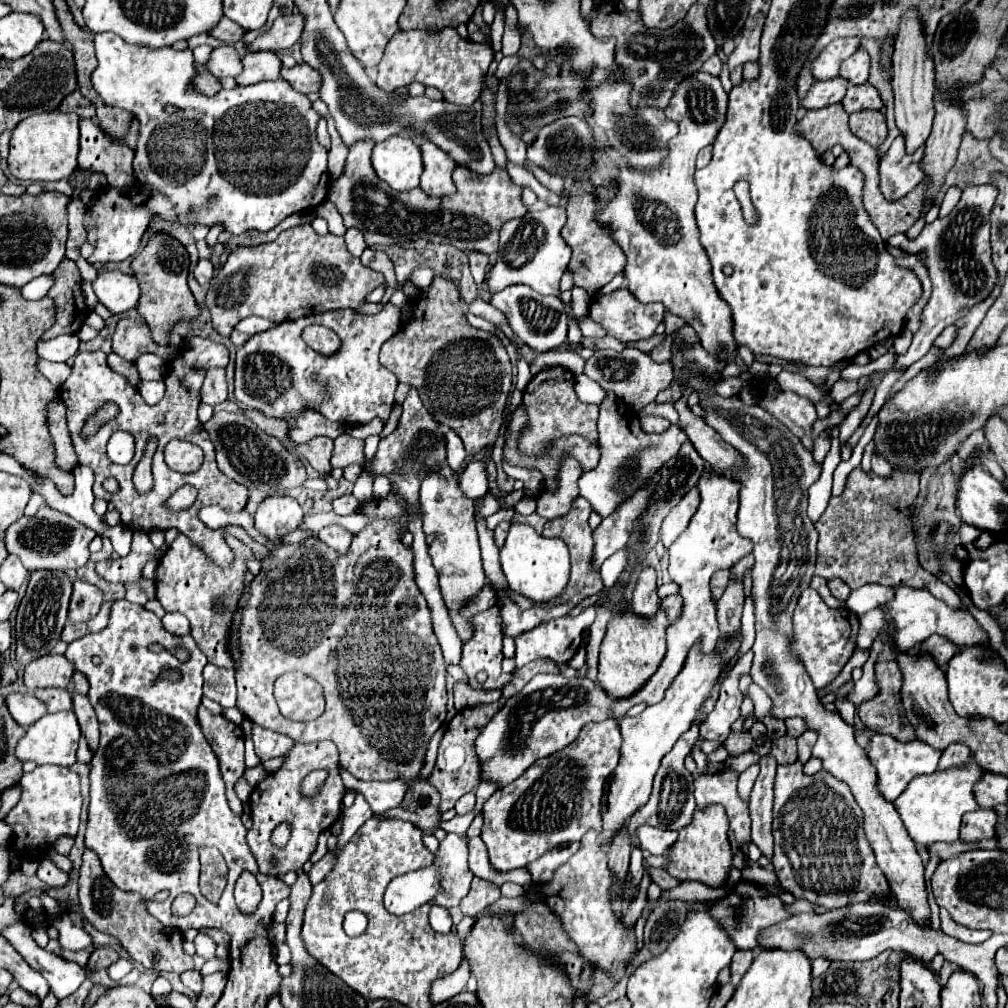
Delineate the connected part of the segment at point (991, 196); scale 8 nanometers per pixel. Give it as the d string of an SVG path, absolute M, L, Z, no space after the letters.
M970 185L970 189L962 191L962 199L944 219L936 219L934 223L926 223L916 239L906 237L904 233L892 235L888 243L892 247L900 247L910 253L926 253L926 265L932 279L932 297L922 311L922 325L912 339L912 345L906 355L896 357L894 367L910 367L922 355L928 353L934 339L948 325L956 323L964 317L974 305L982 303L998 285L1000 275L992 263L990 253L990 223L988 215L998 197L998 189L994 185Z

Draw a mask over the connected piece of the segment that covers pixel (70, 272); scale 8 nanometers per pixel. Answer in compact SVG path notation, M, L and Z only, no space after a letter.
M64 259L62 265L52 273L54 285L48 295L56 301L56 323L42 335L42 341L48 341L58 335L74 335L80 331L82 323L88 317L88 307L82 295L82 275L74 261Z

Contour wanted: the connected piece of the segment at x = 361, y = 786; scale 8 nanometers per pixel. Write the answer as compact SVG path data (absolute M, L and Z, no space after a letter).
M340 769L340 775L342 775L342 781L346 787L354 787L358 793L364 795L364 799L368 801L374 815L380 815L380 813L400 805L404 793L406 793L404 783L362 783L362 781L350 777L350 773L346 769Z

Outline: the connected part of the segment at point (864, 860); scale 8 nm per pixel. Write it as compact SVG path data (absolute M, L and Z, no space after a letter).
M794 761L792 765L780 765L774 783L773 813L774 855L772 855L772 865L786 891L796 895L798 899L804 897L826 909L860 903L860 901L866 901L872 893L886 895L890 891L890 885L886 877L880 873L874 853L870 849L870 843L864 835L862 809L854 801L846 783L840 783L826 771L818 771L816 775L804 775L800 761Z

